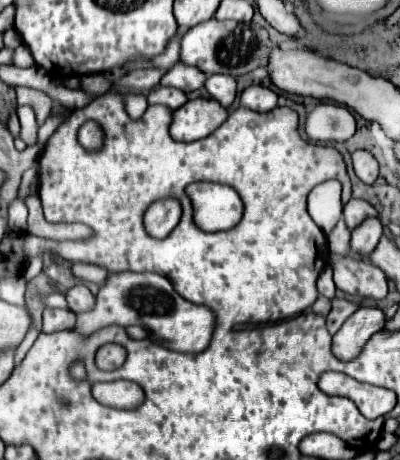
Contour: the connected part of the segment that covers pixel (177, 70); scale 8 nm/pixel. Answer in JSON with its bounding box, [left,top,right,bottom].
[160,62,206,92]

